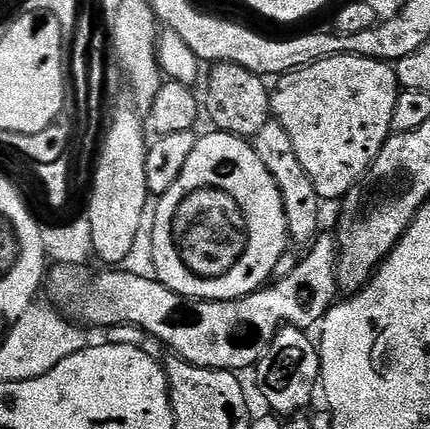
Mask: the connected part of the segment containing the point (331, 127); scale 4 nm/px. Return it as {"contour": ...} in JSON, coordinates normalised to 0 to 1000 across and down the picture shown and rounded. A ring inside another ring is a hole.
{"contour":[[[784,124],[777,133],[758,133],[744,142],[728,145],[726,152],[712,152],[698,161],[686,161],[677,170],[663,170],[637,191],[628,210],[630,221],[630,273],[663,296],[672,312],[672,326],[681,333],[681,352],[691,352],[691,371],[700,371],[700,389],[709,389],[709,408],[719,408],[737,455],[753,469],[786,471],[805,459],[807,448],[842,422],[847,408],[863,394],[863,382],[877,371],[886,343],[912,317],[909,289],[914,287],[914,249],[923,249],[923,231],[933,214],[933,200],[916,159],[898,142],[879,142],[865,133],[833,133],[819,124]]]}

